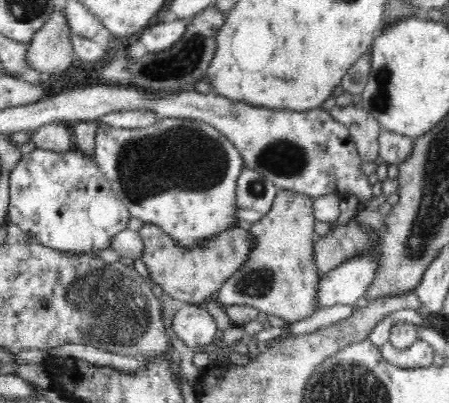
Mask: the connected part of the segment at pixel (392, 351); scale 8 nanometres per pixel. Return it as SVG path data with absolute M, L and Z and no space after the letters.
M420 339L415 344L411 344L409 348L403 350L395 348L390 343L386 343L380 351L387 362L399 368L428 367L433 362L433 348L427 342L423 342Z

